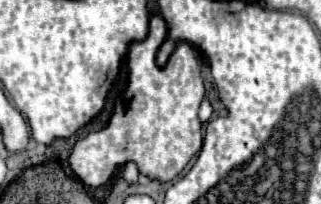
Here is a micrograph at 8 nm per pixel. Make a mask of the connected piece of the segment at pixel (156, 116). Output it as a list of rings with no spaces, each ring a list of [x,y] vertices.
[[[162,16],[150,18],[150,32],[144,40],[128,46],[130,80],[122,102],[118,102],[110,124],[98,132],[90,132],[76,142],[68,162],[76,176],[92,188],[108,182],[114,170],[134,160],[142,174],[160,182],[174,180],[182,174],[190,158],[202,146],[198,106],[204,98],[201,59],[188,42],[178,42],[164,66],[156,64],[156,54],[168,36]]]

